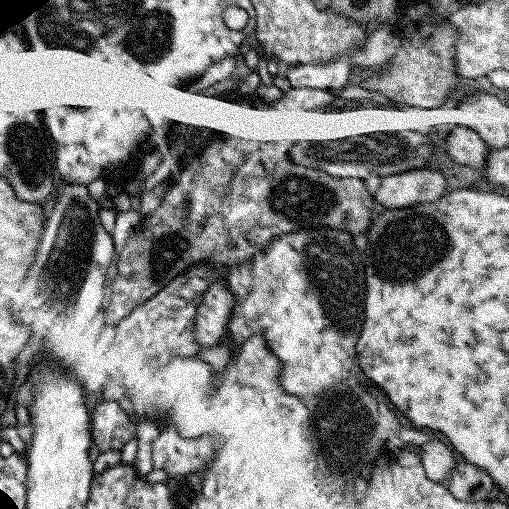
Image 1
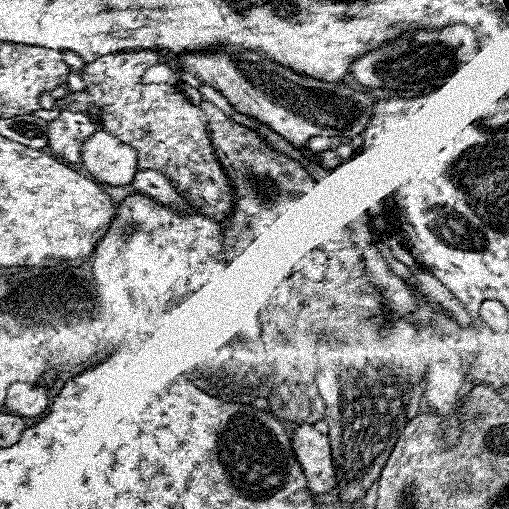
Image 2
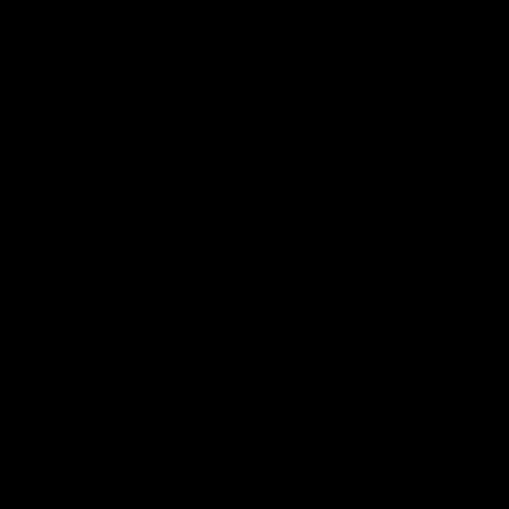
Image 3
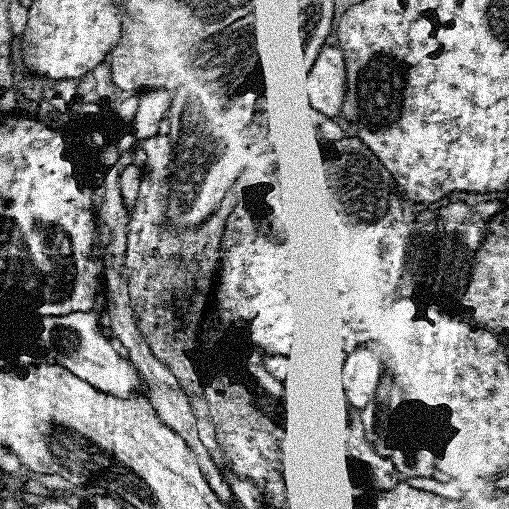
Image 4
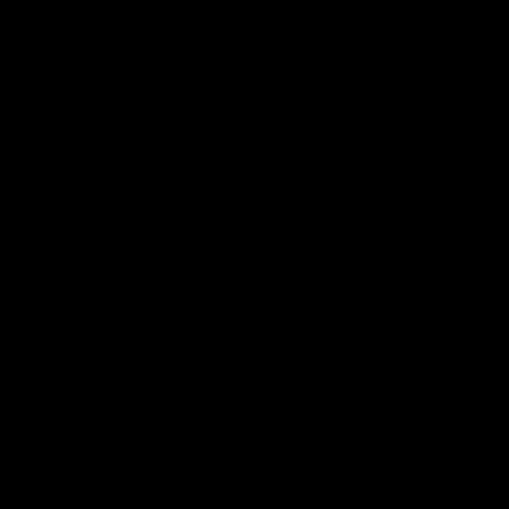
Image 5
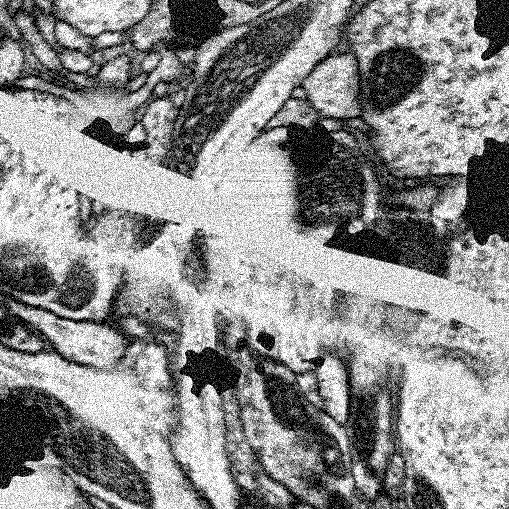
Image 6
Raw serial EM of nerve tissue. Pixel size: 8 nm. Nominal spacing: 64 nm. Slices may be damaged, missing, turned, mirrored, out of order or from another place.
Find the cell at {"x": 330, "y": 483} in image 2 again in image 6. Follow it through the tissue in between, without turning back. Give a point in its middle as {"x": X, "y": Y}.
{"x": 333, "y": 86}

